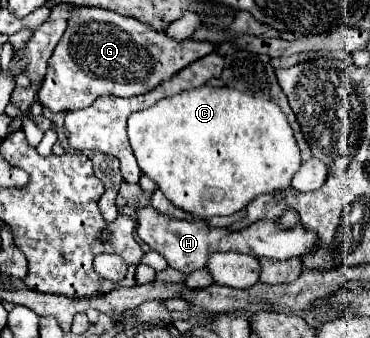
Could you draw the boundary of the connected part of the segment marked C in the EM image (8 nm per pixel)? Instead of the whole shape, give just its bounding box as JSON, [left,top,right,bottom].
[127,84,301,220]

